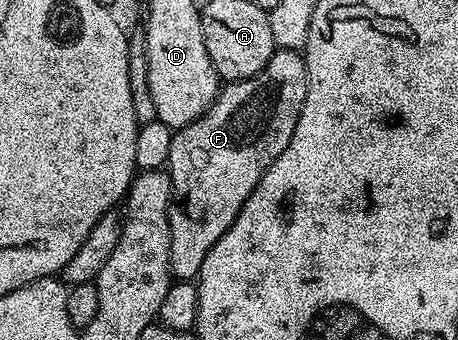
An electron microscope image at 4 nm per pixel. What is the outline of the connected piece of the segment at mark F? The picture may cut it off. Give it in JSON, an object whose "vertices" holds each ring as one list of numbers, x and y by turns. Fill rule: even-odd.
{"vertices":[[281,48,262,71,248,80,225,83,215,102,200,117,173,131,166,171,172,178,172,205,168,211,170,266,177,281,199,277,210,246,226,234,262,174,290,146,307,89,303,55]]}

